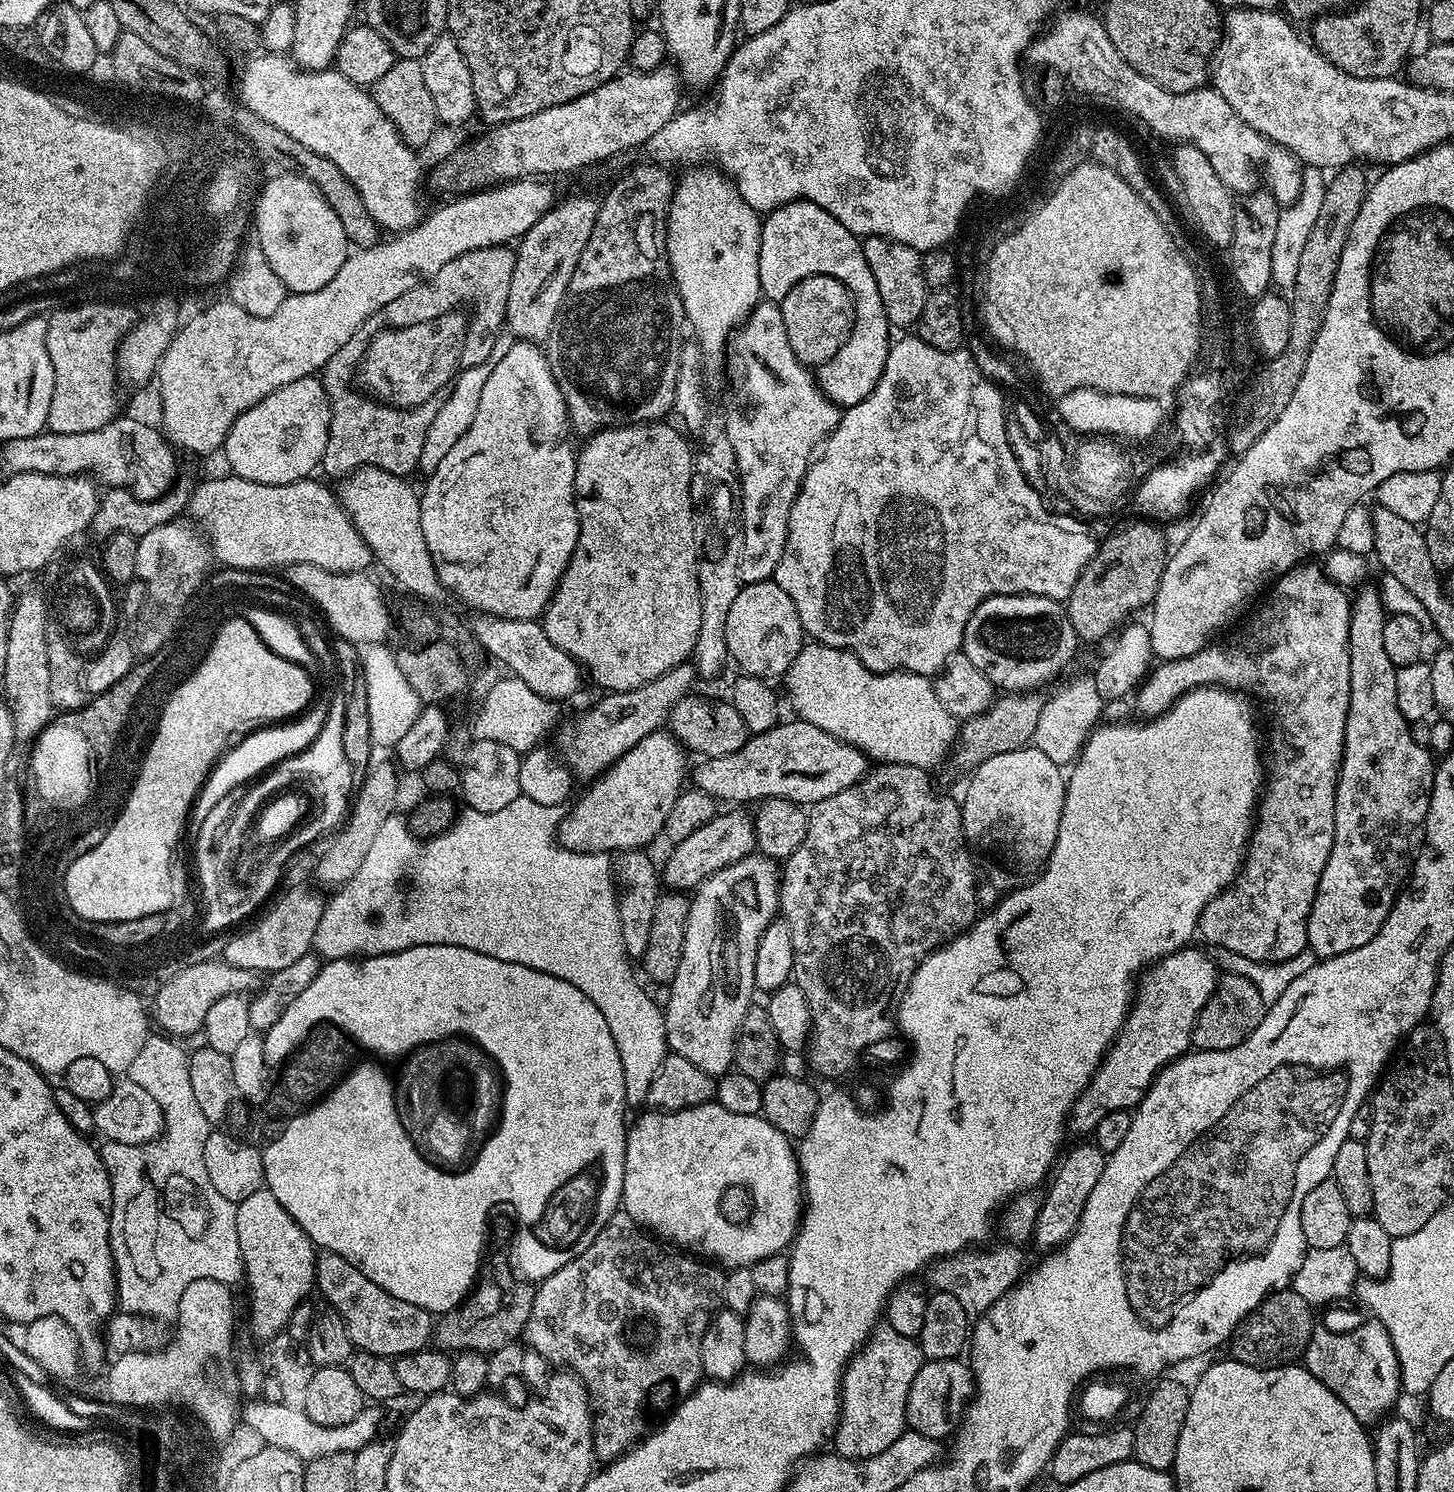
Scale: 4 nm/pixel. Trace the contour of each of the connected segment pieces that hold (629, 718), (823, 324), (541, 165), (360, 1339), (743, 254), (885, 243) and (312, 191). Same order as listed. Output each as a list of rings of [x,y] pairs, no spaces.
[[[685,662],[674,666],[666,674],[662,674],[656,680],[635,688],[629,692],[614,692],[601,695],[601,700],[581,718],[573,730],[572,736],[572,762],[570,768],[577,777],[584,782],[591,782],[600,773],[610,767],[622,754],[626,754],[642,738],[646,738],[651,732],[657,731],[667,721],[672,707],[689,695],[692,683],[697,683],[695,667]]]
[[[810,275],[790,288],[789,294],[780,300],[780,313],[786,327],[787,341],[795,357],[808,368],[817,368],[829,361],[843,346],[850,330],[853,329],[854,314],[853,298],[848,287],[829,275]]]
[[[665,66],[663,68],[655,68],[649,72],[637,72],[635,70],[621,71],[620,75],[612,80],[607,80],[602,86],[598,86],[594,90],[590,90],[586,94],[582,94],[576,100],[566,102],[562,106],[550,106],[550,110],[542,110],[538,114],[530,114],[530,118],[518,118],[511,120],[505,124],[497,124],[487,129],[481,140],[476,140],[472,144],[472,148],[468,148],[465,152],[460,152],[457,156],[452,156],[449,160],[444,160],[437,166],[433,172],[430,172],[430,184],[436,188],[457,188],[455,191],[460,194],[467,194],[473,190],[483,190],[489,186],[495,185],[497,182],[507,182],[510,180],[523,180],[525,178],[552,178],[555,172],[576,172],[579,168],[588,168],[591,164],[600,164],[603,160],[608,160],[611,156],[618,152],[628,152],[631,148],[639,149],[644,145],[648,138],[654,138],[654,134],[658,134],[658,130],[662,130],[662,126],[666,126],[666,122],[670,122],[670,118],[674,118],[680,104],[680,87],[682,81],[680,73],[675,67]]]
[[[317,1251],[314,1288],[317,1293],[324,1295],[323,1303],[333,1308],[342,1322],[346,1322],[346,1330],[359,1351],[395,1358],[421,1352],[429,1347],[433,1339],[433,1313],[422,1310],[422,1306],[414,1306],[414,1302],[402,1302],[402,1298],[394,1298],[394,1294],[382,1290],[382,1286],[370,1282],[362,1270],[350,1266],[342,1254]]]
[[[692,166],[688,176],[679,177],[672,190],[672,207],[668,210],[668,231],[666,251],[668,269],[672,272],[672,282],[684,307],[685,321],[696,327],[695,343],[702,346],[705,353],[716,352],[730,340],[730,330],[743,321],[745,315],[762,300],[760,279],[758,278],[758,254],[760,253],[761,217],[745,205],[742,194],[736,192],[731,183],[715,166]]]
[[[865,236],[862,243],[866,254],[866,266],[870,266],[874,282],[878,282],[878,294],[882,294],[882,306],[888,315],[889,325],[893,329],[911,329],[922,314],[922,306],[926,306],[926,298],[930,291],[922,274],[923,255],[918,250],[885,236]]]
[[[284,170],[281,176],[265,183],[254,200],[255,243],[260,245],[266,262],[274,269],[274,274],[282,278],[289,293],[322,290],[350,254],[350,245],[338,214],[330,210],[330,202],[301,173]]]

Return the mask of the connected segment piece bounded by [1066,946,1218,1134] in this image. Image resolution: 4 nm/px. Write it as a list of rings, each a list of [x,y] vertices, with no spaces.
[[[1196,947],[1180,948],[1151,968],[1144,969],[1120,1033],[1072,1107],[1066,1125],[1069,1133],[1091,1134],[1106,1114],[1135,1109],[1157,1074],[1192,1048],[1196,1019],[1214,994],[1218,979],[1215,962],[1203,947]]]

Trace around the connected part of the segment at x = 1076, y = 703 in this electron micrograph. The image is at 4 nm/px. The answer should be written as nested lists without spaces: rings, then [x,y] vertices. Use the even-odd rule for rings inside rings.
[[[1084,676],[1081,680],[1074,681],[1069,688],[1045,699],[1042,714],[1038,714],[1038,722],[1034,726],[1031,743],[1042,750],[1050,762],[1061,766],[1071,765],[1080,755],[1090,733],[1101,723],[1105,712],[1106,696],[1100,693],[1099,686],[1090,677]]]

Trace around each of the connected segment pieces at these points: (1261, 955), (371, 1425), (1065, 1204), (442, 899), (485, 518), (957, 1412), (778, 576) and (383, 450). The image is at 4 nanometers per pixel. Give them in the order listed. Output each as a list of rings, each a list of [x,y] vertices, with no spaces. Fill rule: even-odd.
[[[1305,562],[1291,568],[1284,576],[1271,585],[1270,591],[1259,601],[1260,609],[1241,626],[1237,632],[1229,631],[1225,640],[1217,639],[1210,642],[1202,650],[1190,654],[1186,658],[1177,660],[1165,660],[1157,663],[1147,673],[1144,685],[1134,700],[1134,708],[1141,712],[1141,717],[1151,718],[1160,716],[1185,692],[1192,692],[1201,686],[1223,686],[1241,694],[1251,694],[1253,697],[1261,696],[1269,700],[1276,707],[1276,724],[1280,727],[1280,733],[1272,744],[1272,765],[1266,768],[1266,783],[1262,789],[1262,795],[1258,801],[1258,807],[1252,825],[1252,835],[1248,837],[1248,851],[1244,853],[1244,863],[1240,875],[1229,884],[1224,891],[1218,893],[1211,902],[1202,910],[1198,925],[1199,935],[1204,935],[1203,943],[1208,946],[1222,946],[1226,950],[1234,950],[1234,954],[1242,954],[1242,958],[1250,958],[1254,962],[1263,964],[1277,964],[1286,962],[1286,958],[1294,958],[1294,954],[1302,954],[1308,948],[1308,919],[1310,918],[1310,906],[1314,902],[1314,894],[1318,890],[1318,882],[1322,878],[1322,870],[1326,870],[1326,858],[1330,858],[1330,846],[1334,846],[1334,806],[1336,805],[1336,787],[1338,786],[1338,774],[1340,763],[1344,753],[1344,739],[1346,738],[1346,718],[1350,710],[1350,654],[1348,653],[1348,627],[1350,626],[1350,614],[1352,605],[1350,596],[1340,585],[1332,583],[1328,579],[1328,573],[1316,562]]]
[[[265,1398],[253,1399],[245,1403],[242,1408],[242,1420],[248,1423],[248,1428],[256,1436],[261,1436],[263,1443],[270,1448],[290,1450],[290,1454],[305,1462],[314,1458],[326,1458],[326,1454],[342,1454],[343,1452],[356,1453],[362,1450],[371,1440],[381,1435],[380,1423],[384,1416],[379,1407],[366,1406],[359,1414],[350,1418],[350,1422],[342,1422],[342,1426],[322,1426],[310,1418],[303,1408],[286,1406],[278,1402],[268,1401]]]
[[[1095,1142],[1087,1143],[1076,1144],[1069,1152],[1067,1149],[1059,1157],[1058,1163],[1047,1181],[1048,1193],[1040,1200],[1036,1228],[1032,1232],[1034,1244],[1044,1248],[1043,1250],[1055,1250],[1072,1237],[1082,1218],[1086,1198],[1090,1198],[1090,1193],[1094,1191],[1098,1178],[1102,1178],[1106,1153]]]
[[[520,795],[504,810],[494,813],[479,813],[469,807],[464,813],[457,815],[444,831],[436,835],[421,838],[410,830],[407,819],[399,820],[393,814],[386,822],[382,822],[382,830],[378,830],[374,838],[374,846],[366,853],[362,866],[358,866],[358,874],[350,878],[327,897],[324,913],[318,922],[318,930],[314,930],[312,947],[315,955],[324,956],[325,961],[363,958],[365,956],[381,956],[387,952],[401,952],[414,946],[427,944],[445,944],[446,946],[462,946],[466,950],[474,950],[478,954],[490,954],[490,958],[498,958],[502,962],[514,962],[518,966],[530,966],[534,970],[542,970],[546,974],[554,974],[554,978],[562,978],[562,982],[570,982],[570,986],[578,986],[598,1010],[602,1010],[602,1018],[610,1026],[610,1034],[614,1034],[614,1046],[618,1046],[618,1058],[622,1058],[622,1078],[626,1082],[625,1105],[629,1109],[639,1109],[648,1104],[650,1082],[654,1082],[654,1074],[658,1074],[658,1066],[662,1066],[664,1057],[669,1055],[668,1035],[664,1025],[664,1009],[648,997],[648,992],[640,988],[636,976],[632,973],[633,961],[629,959],[626,946],[623,945],[622,931],[619,930],[618,883],[614,875],[614,860],[611,855],[602,852],[575,852],[566,850],[556,838],[556,831],[566,811],[565,805],[542,806],[532,802],[530,798]]]
[[[512,342],[512,345],[504,352],[504,357],[500,361],[495,361],[490,370],[490,378],[486,378],[486,386],[482,386],[482,394],[478,397],[478,414],[474,414],[474,422],[470,422],[470,430],[466,430],[466,434],[462,434],[462,438],[458,438],[457,444],[452,447],[446,454],[446,458],[442,458],[442,462],[438,462],[438,470],[434,470],[425,480],[424,492],[419,493],[420,498],[420,517],[422,518],[422,535],[426,538],[426,546],[430,550],[430,558],[434,562],[434,566],[438,570],[438,578],[442,582],[442,586],[452,595],[457,596],[464,604],[469,604],[472,608],[477,608],[477,613],[486,616],[501,616],[510,620],[534,620],[543,617],[545,608],[552,600],[553,594],[556,593],[558,582],[562,578],[562,574],[566,570],[566,566],[572,557],[574,546],[578,542],[578,534],[580,533],[580,519],[576,513],[576,491],[574,490],[574,470],[576,469],[576,453],[577,449],[572,448],[572,444],[568,441],[570,437],[570,425],[568,422],[568,411],[566,410],[566,402],[562,398],[562,390],[558,390],[558,382],[554,382],[554,374],[548,365],[547,355],[543,351],[540,352],[535,343],[532,342]]]
[[[959,1357],[954,1359],[936,1359],[927,1360],[918,1373],[914,1376],[914,1380],[910,1384],[910,1391],[906,1400],[906,1416],[908,1417],[909,1429],[918,1434],[923,1434],[931,1440],[941,1441],[942,1437],[953,1433],[963,1417],[963,1412],[968,1406],[968,1402],[975,1395],[975,1380],[973,1378],[971,1367]]]
[[[904,334],[900,341],[893,343],[888,349],[888,361],[882,370],[882,378],[878,378],[878,386],[870,390],[870,394],[862,402],[858,402],[852,408],[843,409],[838,426],[833,432],[829,432],[818,455],[808,466],[808,473],[804,475],[804,481],[800,483],[800,492],[796,496],[794,506],[790,510],[790,522],[786,534],[786,546],[782,550],[782,558],[776,567],[774,581],[782,589],[790,594],[794,600],[795,609],[798,610],[798,618],[805,633],[815,643],[825,644],[831,648],[847,648],[853,652],[871,672],[913,672],[919,676],[935,677],[943,668],[946,661],[956,652],[961,651],[964,642],[966,622],[970,622],[970,614],[978,610],[982,602],[991,596],[1034,596],[1034,590],[1038,590],[1038,596],[1048,592],[1048,598],[1061,602],[1067,601],[1069,594],[1074,590],[1074,576],[1080,576],[1077,572],[1070,572],[1068,568],[1062,568],[1060,562],[1068,562],[1074,558],[1092,558],[1098,547],[1097,537],[1092,537],[1092,532],[1085,530],[1080,536],[1068,536],[1068,532],[1052,532],[1048,524],[1036,524],[1036,520],[1028,520],[1016,504],[1011,504],[1008,496],[1004,496],[1004,484],[996,480],[996,468],[992,468],[992,456],[1008,456],[1004,450],[1004,444],[980,444],[972,432],[968,432],[968,424],[976,424],[978,421],[977,410],[992,413],[992,424],[996,424],[996,410],[998,406],[995,393],[983,381],[978,381],[980,373],[975,358],[967,347],[961,346],[953,352],[938,350],[930,346],[915,334]],[[974,389],[978,392],[973,395]],[[1032,552],[1040,554],[1040,562],[1050,560],[1048,570],[1038,572],[1016,572],[1014,560],[1020,560],[1020,566],[1028,568],[1042,564],[1032,564]]]
[[[508,246],[479,248],[454,258],[454,262],[446,262],[446,266],[442,266],[442,270],[438,270],[438,274],[434,274],[432,280],[420,284],[414,290],[406,290],[406,294],[402,294],[402,298],[394,298],[394,302],[382,306],[382,310],[375,312],[356,331],[354,338],[350,338],[350,342],[346,342],[346,346],[342,346],[342,350],[338,350],[338,354],[334,354],[334,358],[330,358],[330,362],[322,370],[324,389],[332,407],[332,417],[328,427],[328,441],[326,442],[326,450],[322,461],[322,472],[325,472],[328,476],[343,478],[349,476],[355,469],[366,467],[367,464],[392,472],[395,476],[407,477],[408,472],[413,471],[415,473],[417,471],[420,455],[422,454],[422,442],[426,442],[426,430],[430,430],[430,422],[434,422],[434,414],[438,414],[438,410],[442,410],[442,402],[446,402],[446,398],[452,393],[452,381],[464,369],[473,368],[489,359],[488,355],[491,354],[492,347],[496,344],[496,335],[499,334],[500,328],[502,332],[505,327],[508,295],[510,294],[510,278],[514,274],[515,265],[516,253]]]

